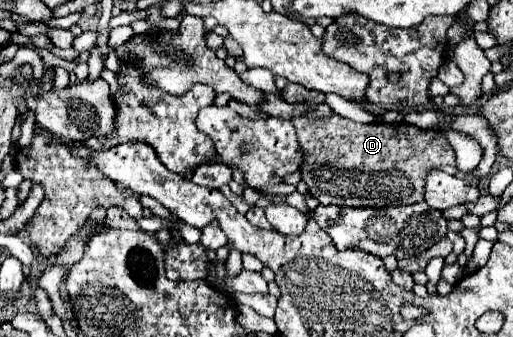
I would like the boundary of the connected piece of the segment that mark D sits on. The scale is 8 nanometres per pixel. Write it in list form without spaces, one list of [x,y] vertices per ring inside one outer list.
[[[305,113],[293,117],[297,139],[305,151],[305,163],[301,163],[301,177],[309,187],[309,193],[321,205],[347,205],[347,207],[389,207],[389,205],[411,205],[423,201],[425,177],[431,169],[443,169],[455,175],[457,161],[455,151],[441,131],[421,131],[407,123],[353,123],[339,115],[325,117],[319,121],[307,121]]]

